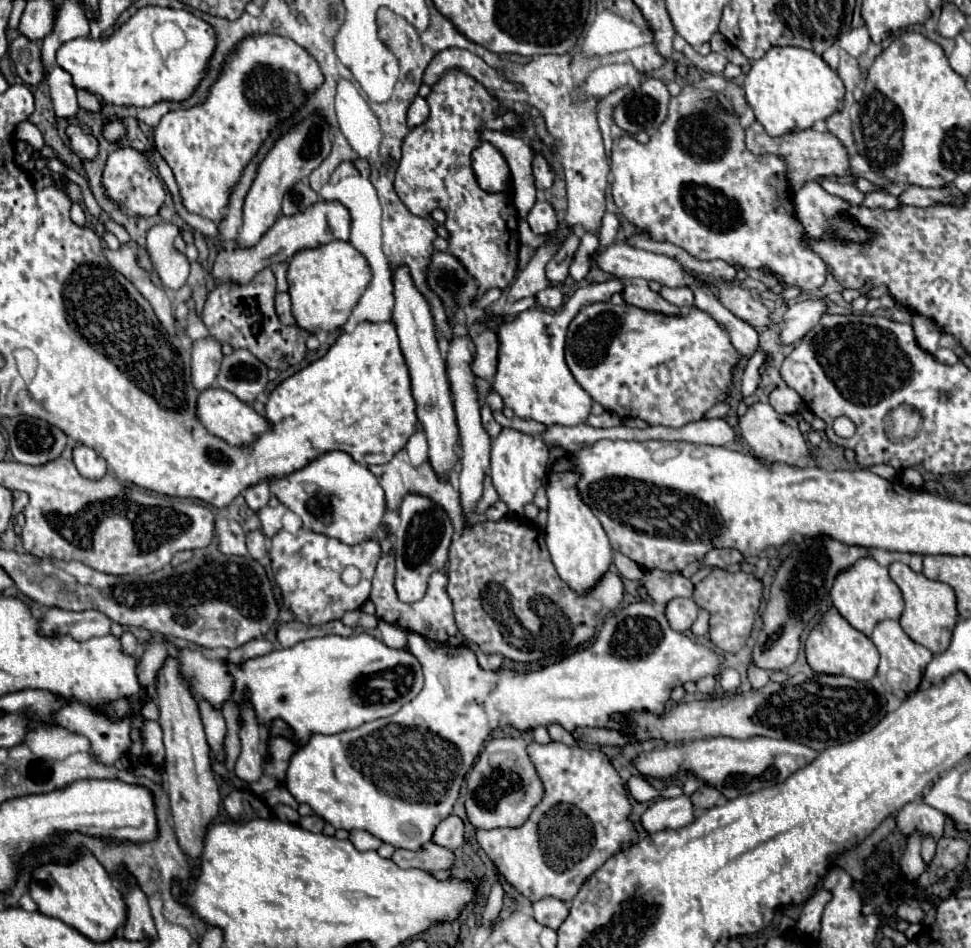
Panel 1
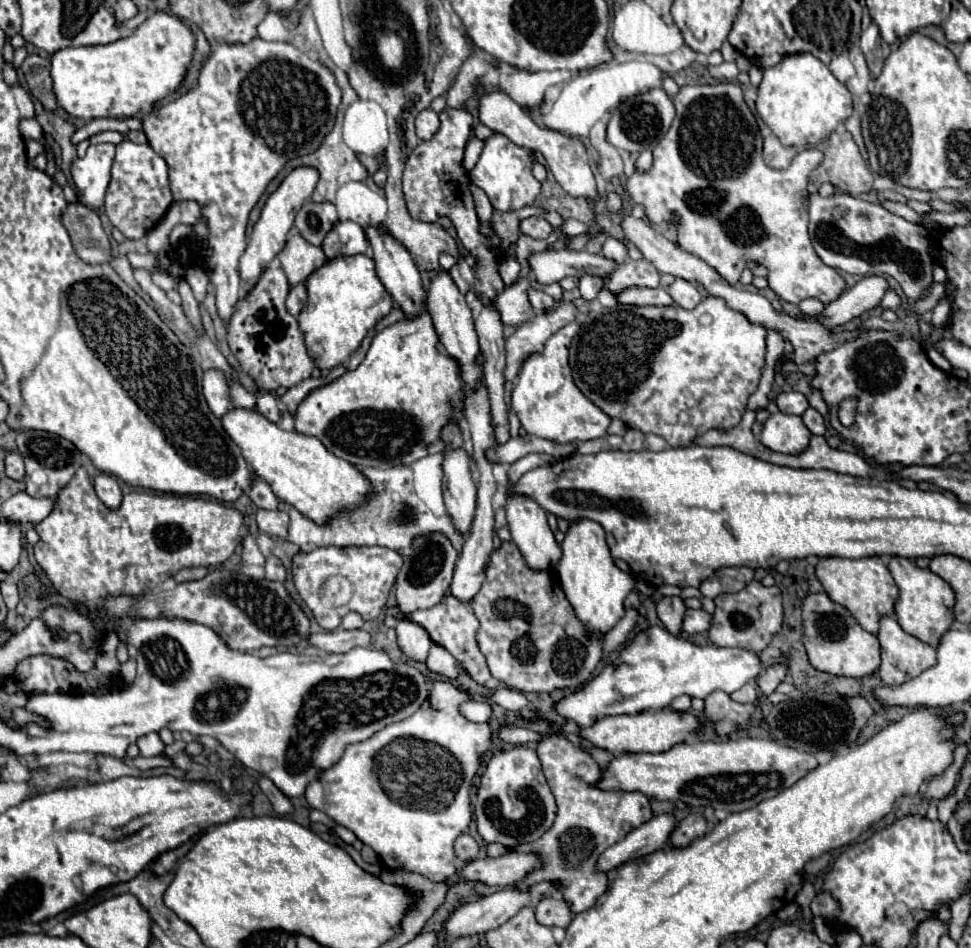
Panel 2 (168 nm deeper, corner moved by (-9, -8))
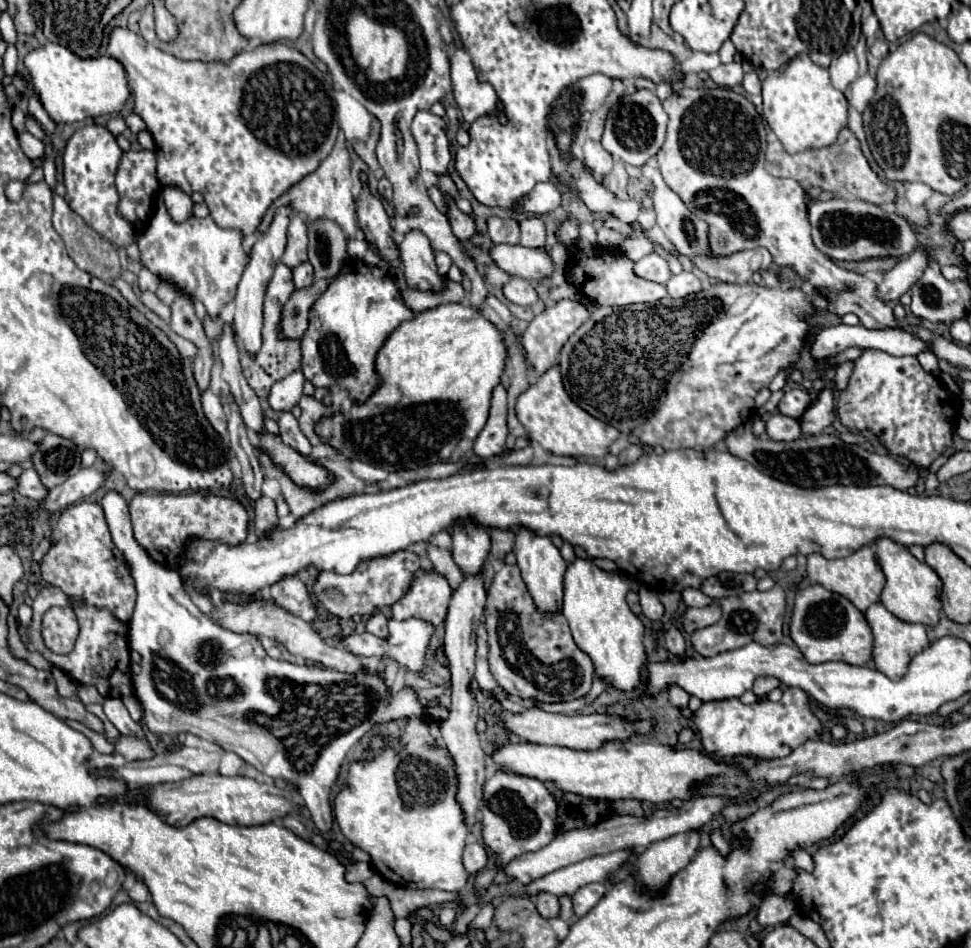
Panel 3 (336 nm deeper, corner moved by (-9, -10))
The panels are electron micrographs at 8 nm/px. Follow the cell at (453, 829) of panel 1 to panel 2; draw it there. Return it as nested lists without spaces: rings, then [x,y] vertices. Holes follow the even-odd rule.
[[[462,833],[454,843],[454,851],[460,861],[470,861],[478,853],[478,843],[468,833]]]

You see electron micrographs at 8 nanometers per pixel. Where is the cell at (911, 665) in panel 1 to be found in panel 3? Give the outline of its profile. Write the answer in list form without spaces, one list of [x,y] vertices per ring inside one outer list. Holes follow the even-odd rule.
[[[872,603],[872,607],[868,607],[864,611],[864,617],[872,629],[872,635],[874,635],[872,659],[876,663],[876,669],[880,669],[890,679],[900,679],[906,673],[912,657],[916,657],[918,653],[922,653],[930,645],[928,637],[926,637],[926,627],[918,625],[918,623],[900,621],[882,603]]]

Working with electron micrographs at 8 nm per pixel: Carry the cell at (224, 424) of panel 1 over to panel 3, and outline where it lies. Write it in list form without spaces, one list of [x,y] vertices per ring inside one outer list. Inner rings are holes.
[[[262,433],[258,449],[264,449],[272,457],[272,461],[290,475],[290,479],[296,485],[306,485],[312,489],[324,489],[332,481],[330,473],[324,467],[312,463],[308,457],[302,457],[292,447],[284,445],[280,441],[280,437],[274,437],[270,433]]]

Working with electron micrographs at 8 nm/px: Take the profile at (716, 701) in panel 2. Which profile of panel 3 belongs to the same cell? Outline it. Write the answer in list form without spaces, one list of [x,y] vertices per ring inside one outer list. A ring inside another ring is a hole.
[[[786,689],[778,703],[758,701],[744,705],[740,699],[706,701],[694,713],[692,729],[702,743],[702,753],[716,761],[732,761],[734,757],[754,755],[774,759],[790,755],[796,747],[810,739],[818,739],[822,725],[810,709],[812,699],[802,689]]]

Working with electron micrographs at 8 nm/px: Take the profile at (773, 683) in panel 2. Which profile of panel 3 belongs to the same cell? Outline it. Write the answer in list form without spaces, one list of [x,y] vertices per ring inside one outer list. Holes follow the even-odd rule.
[[[758,677],[752,691],[756,693],[756,697],[764,697],[768,695],[772,689],[776,689],[780,685],[780,681],[776,677]]]

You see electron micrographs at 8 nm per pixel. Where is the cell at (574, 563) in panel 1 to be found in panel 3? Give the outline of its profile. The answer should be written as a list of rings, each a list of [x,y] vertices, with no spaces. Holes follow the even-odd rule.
[[[576,559],[568,565],[566,577],[564,577],[564,605],[562,615],[566,617],[574,643],[592,659],[594,663],[594,675],[612,683],[618,691],[630,693],[642,683],[642,667],[646,663],[646,649],[644,649],[644,625],[642,621],[628,609],[626,605],[626,593],[638,589],[636,581],[626,579],[618,571],[602,571],[598,569],[592,559]]]

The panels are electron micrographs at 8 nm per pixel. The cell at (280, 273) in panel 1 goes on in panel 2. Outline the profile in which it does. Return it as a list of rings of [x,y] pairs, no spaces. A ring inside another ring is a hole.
[[[296,235],[286,243],[280,261],[292,287],[304,281],[314,269],[322,267],[326,263],[326,255],[320,247],[308,245],[300,235]]]

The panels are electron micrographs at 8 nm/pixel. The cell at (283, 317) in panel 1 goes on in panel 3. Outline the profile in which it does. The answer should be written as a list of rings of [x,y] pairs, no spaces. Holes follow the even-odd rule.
[[[310,261],[300,263],[300,267],[294,267],[294,285],[300,287],[308,287],[314,281],[314,273],[312,273],[312,265]]]

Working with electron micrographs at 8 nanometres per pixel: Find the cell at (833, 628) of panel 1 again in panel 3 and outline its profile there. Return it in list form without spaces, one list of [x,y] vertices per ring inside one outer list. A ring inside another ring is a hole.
[[[810,585],[798,591],[790,619],[790,637],[810,663],[846,661],[866,665],[872,657],[872,631],[862,611],[846,597],[832,593],[822,585]]]

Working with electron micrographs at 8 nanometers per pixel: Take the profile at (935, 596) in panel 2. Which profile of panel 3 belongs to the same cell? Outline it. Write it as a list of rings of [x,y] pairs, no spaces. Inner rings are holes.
[[[878,537],[874,541],[878,563],[886,575],[886,583],[880,595],[880,603],[894,613],[898,619],[906,623],[920,623],[924,627],[934,625],[940,619],[940,591],[942,583],[940,577],[922,561],[918,561],[904,545],[896,543],[890,537]]]

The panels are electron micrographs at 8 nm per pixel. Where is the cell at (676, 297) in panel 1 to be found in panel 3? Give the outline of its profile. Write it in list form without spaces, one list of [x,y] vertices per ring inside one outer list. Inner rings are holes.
[[[682,271],[680,275],[674,275],[674,277],[668,279],[666,289],[668,289],[668,295],[674,297],[674,299],[686,297],[690,293],[698,293],[700,291],[700,279],[690,271]]]

